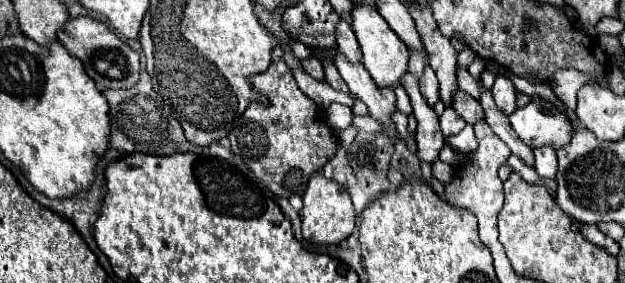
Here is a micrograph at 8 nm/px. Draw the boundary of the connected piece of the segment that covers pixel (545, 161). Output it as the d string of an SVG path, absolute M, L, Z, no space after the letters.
M540 147L540 149L534 149L534 157L536 157L536 163L534 163L534 169L540 177L544 179L550 179L556 175L558 171L558 161L556 161L556 151L552 147Z

